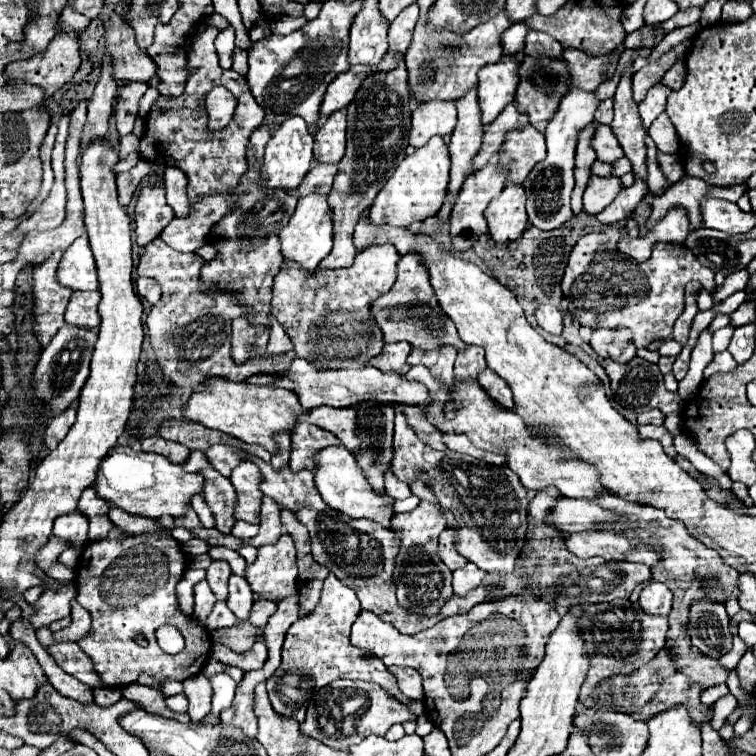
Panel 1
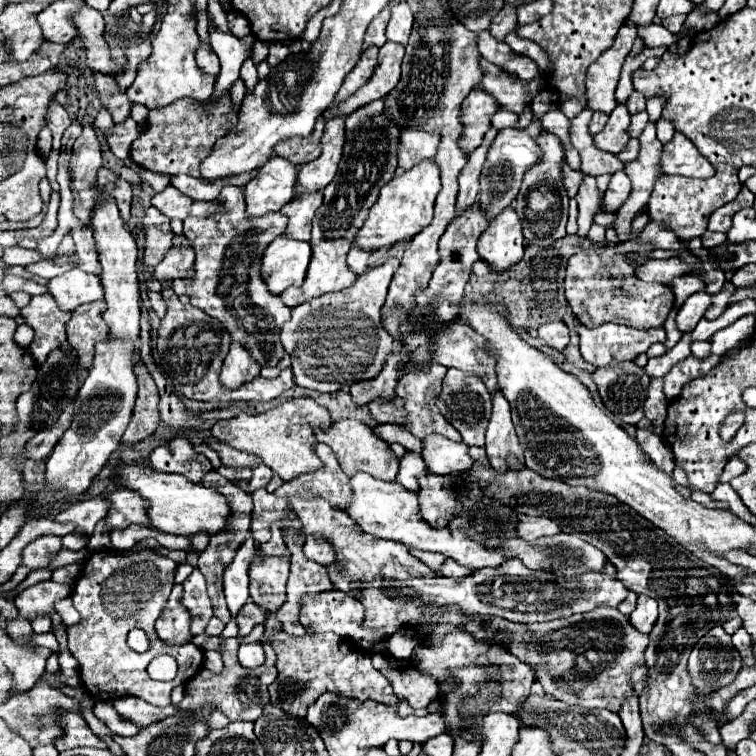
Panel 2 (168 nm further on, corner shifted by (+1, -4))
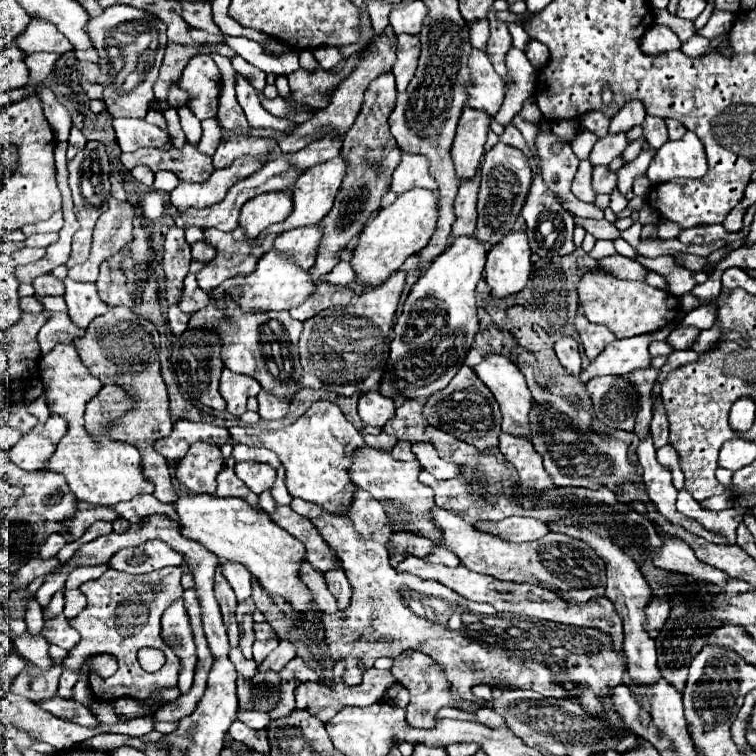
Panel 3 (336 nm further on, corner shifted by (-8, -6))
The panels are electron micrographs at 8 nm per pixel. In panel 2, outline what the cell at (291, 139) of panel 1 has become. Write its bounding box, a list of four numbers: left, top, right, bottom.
[244,157,298,217]

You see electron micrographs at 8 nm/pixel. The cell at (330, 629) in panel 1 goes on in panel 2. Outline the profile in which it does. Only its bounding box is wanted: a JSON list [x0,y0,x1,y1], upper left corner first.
[268,631,426,717]

